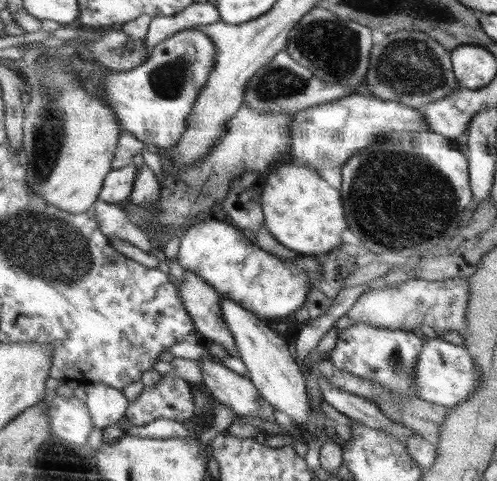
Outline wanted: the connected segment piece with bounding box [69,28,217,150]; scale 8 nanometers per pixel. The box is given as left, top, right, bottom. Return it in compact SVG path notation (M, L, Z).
M192 28L181 30L156 44L145 62L129 71L107 71L94 61L81 59L81 56L76 53L69 58L69 64L81 76L83 87L90 92L99 92L105 104L115 112L122 131L129 132L138 140L146 142L149 148L163 147L168 150L178 142L185 131L187 116L214 68L216 55L217 49L212 39Z

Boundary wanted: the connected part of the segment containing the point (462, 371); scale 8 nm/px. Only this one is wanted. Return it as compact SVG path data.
M425 338L419 358L413 370L413 386L422 400L448 407L463 403L481 385L480 369L463 345L452 344L443 338Z

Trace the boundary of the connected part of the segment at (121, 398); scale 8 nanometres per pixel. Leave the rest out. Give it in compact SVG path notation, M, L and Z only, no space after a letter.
M108 383L85 385L85 393L85 403L96 428L104 429L118 424L131 404L120 389Z

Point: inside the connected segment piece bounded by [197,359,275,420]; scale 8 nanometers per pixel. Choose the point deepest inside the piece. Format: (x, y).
(236, 391)

